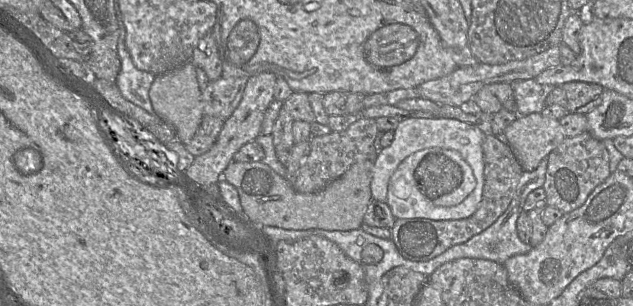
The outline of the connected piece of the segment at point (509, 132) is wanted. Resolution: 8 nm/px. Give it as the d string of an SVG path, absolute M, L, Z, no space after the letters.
M542 113L518 118L504 131L504 139L524 171L533 171L566 138L559 120Z

